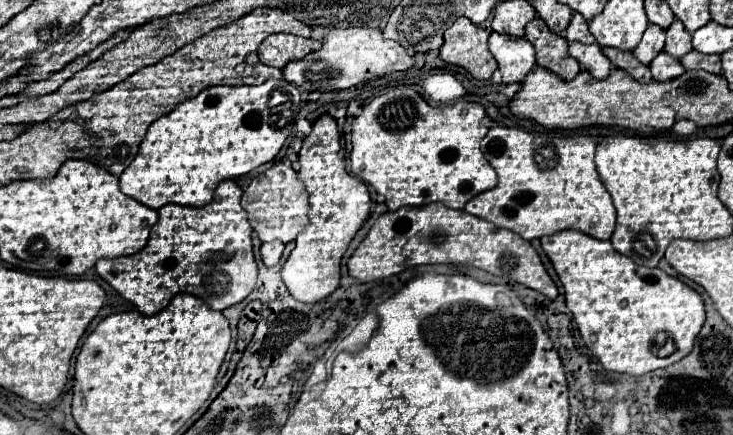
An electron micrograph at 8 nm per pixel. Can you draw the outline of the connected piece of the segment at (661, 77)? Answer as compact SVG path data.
M659 53L651 65L649 65L651 73L653 73L653 79L655 81L671 81L675 77L681 77L683 75L683 65L679 63L679 59L675 57L669 57L667 53Z

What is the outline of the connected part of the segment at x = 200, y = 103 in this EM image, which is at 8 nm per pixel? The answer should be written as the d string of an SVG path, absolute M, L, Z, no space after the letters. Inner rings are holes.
M269 79L255 87L207 87L197 97L179 103L169 115L151 123L139 147L139 155L119 177L121 191L151 209L161 209L167 203L203 207L211 203L221 181L241 177L255 167L269 163L281 151L287 137L293 133L299 109L299 89L285 79Z

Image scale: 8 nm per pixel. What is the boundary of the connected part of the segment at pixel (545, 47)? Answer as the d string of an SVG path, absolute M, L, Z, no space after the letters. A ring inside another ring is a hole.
M535 17L527 23L525 39L537 51L537 65L559 75L563 81L571 81L581 71L579 63L567 51L569 43L563 37L551 33L543 19Z

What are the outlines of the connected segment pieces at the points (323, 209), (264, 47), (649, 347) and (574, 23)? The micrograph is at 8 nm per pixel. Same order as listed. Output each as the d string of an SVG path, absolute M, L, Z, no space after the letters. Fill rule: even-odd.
M321 115L313 131L303 139L303 147L299 151L299 177L309 193L309 225L295 239L295 249L285 261L281 275L289 289L289 293L303 303L317 303L329 297L339 287L339 265L341 257L347 251L351 239L361 229L363 221L369 215L371 197L367 185L349 175L345 167L345 159L339 155L341 151L341 133L331 115Z
M271 35L259 45L259 61L271 67L283 69L289 61L303 59L307 53L321 49L321 43L315 39L305 39L297 35Z
M559 231L555 235L545 235L541 239L541 247L551 259L565 287L567 307L573 313L587 349L601 361L607 371L645 375L649 371L669 367L691 353L693 341L705 321L703 299L697 291L661 269L635 265L629 257L617 253L609 241L593 239L581 231Z
M579 13L573 15L569 27L565 29L565 39L567 39L569 43L573 43L573 41L579 41L579 43L595 43L593 35L589 33L587 21L585 21L583 15L579 15Z

